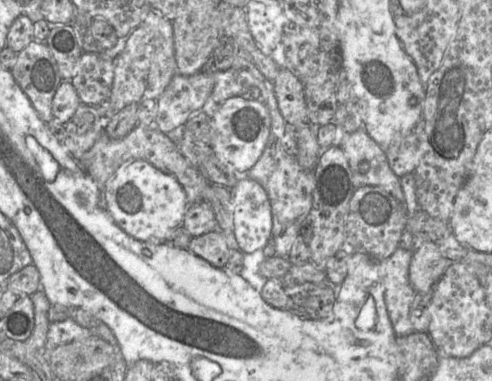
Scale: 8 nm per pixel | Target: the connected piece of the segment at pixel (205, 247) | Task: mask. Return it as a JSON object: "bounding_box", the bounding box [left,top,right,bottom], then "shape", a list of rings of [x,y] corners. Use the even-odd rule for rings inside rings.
{"bounding_box":[188,229,229,268],"shape":[[[219,229],[192,237],[188,249],[216,268],[225,268],[229,247],[224,234]]]}

